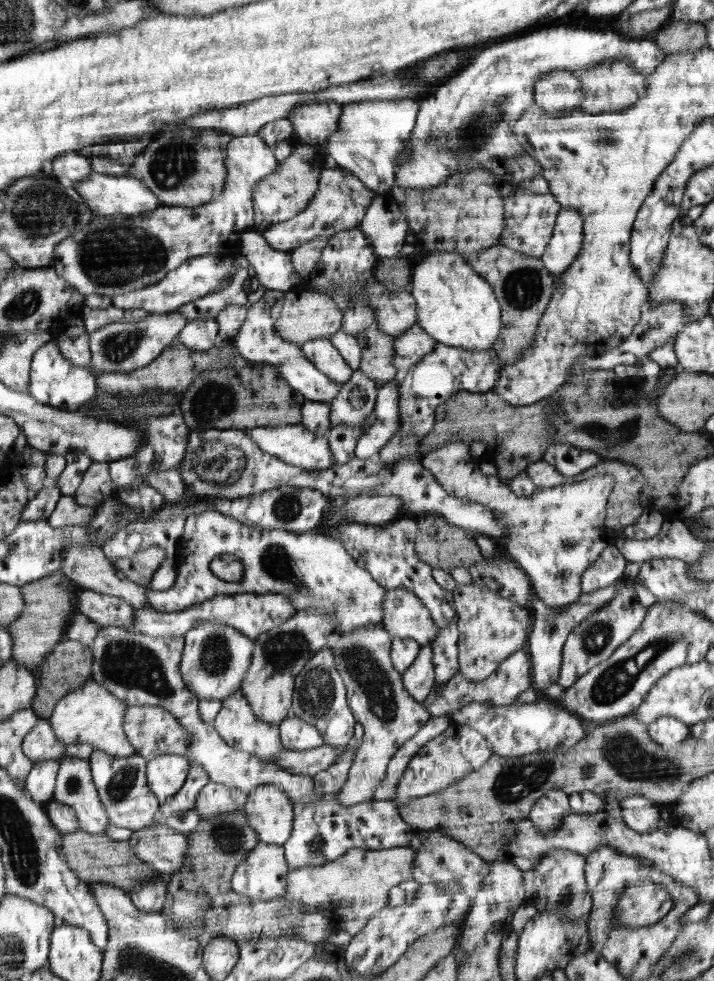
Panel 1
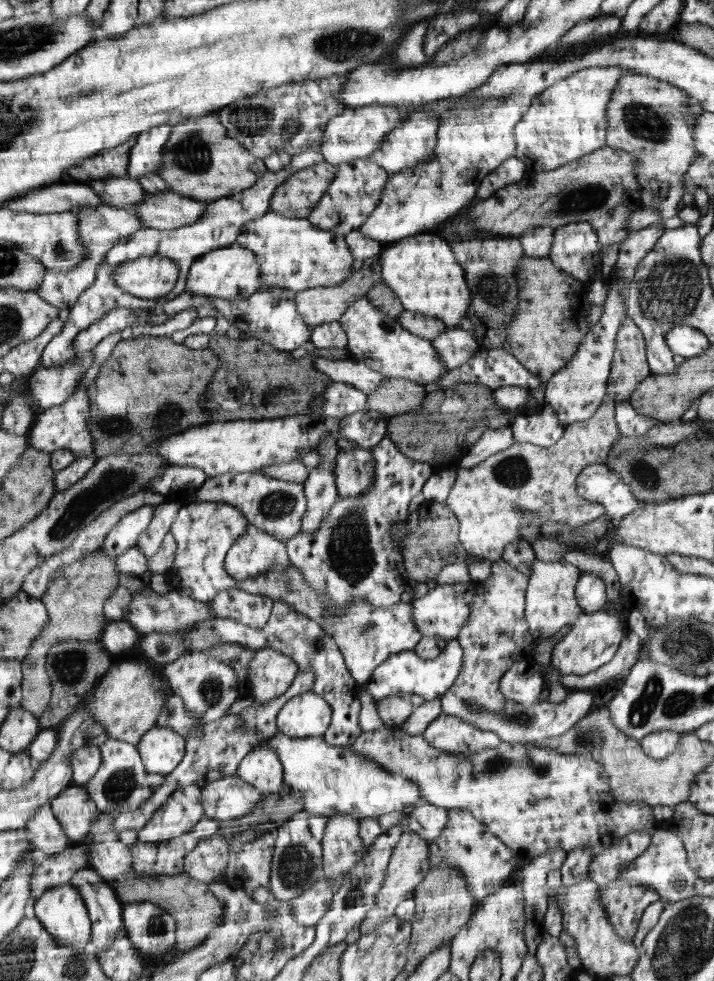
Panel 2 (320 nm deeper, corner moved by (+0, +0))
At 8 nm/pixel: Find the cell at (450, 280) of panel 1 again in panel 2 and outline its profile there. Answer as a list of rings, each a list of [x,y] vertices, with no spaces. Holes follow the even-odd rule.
[[[431,231],[420,232],[385,243],[379,258],[383,284],[401,300],[406,311],[439,318],[448,329],[460,328],[460,320],[470,314],[471,289],[463,267],[446,239]]]

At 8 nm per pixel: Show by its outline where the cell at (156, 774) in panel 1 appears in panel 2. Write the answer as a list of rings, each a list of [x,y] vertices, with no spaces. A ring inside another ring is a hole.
[[[155,725],[137,744],[148,772],[168,776],[186,754],[186,740],[166,725]]]

